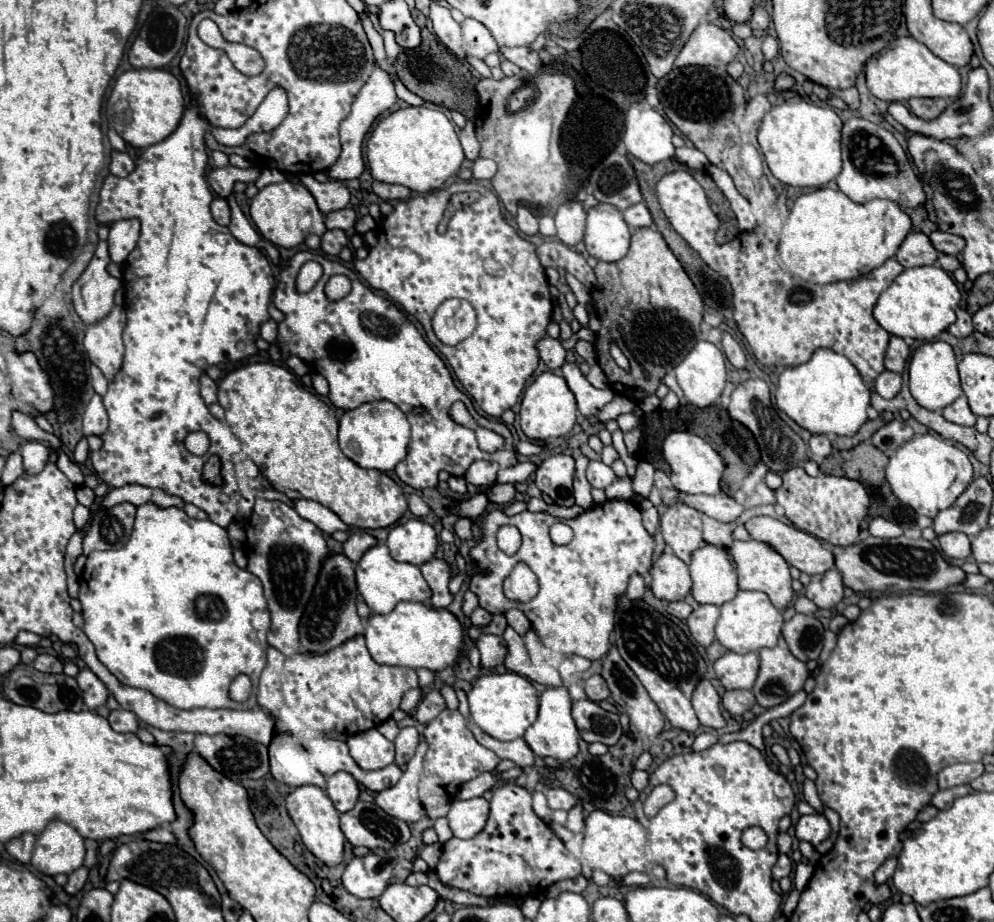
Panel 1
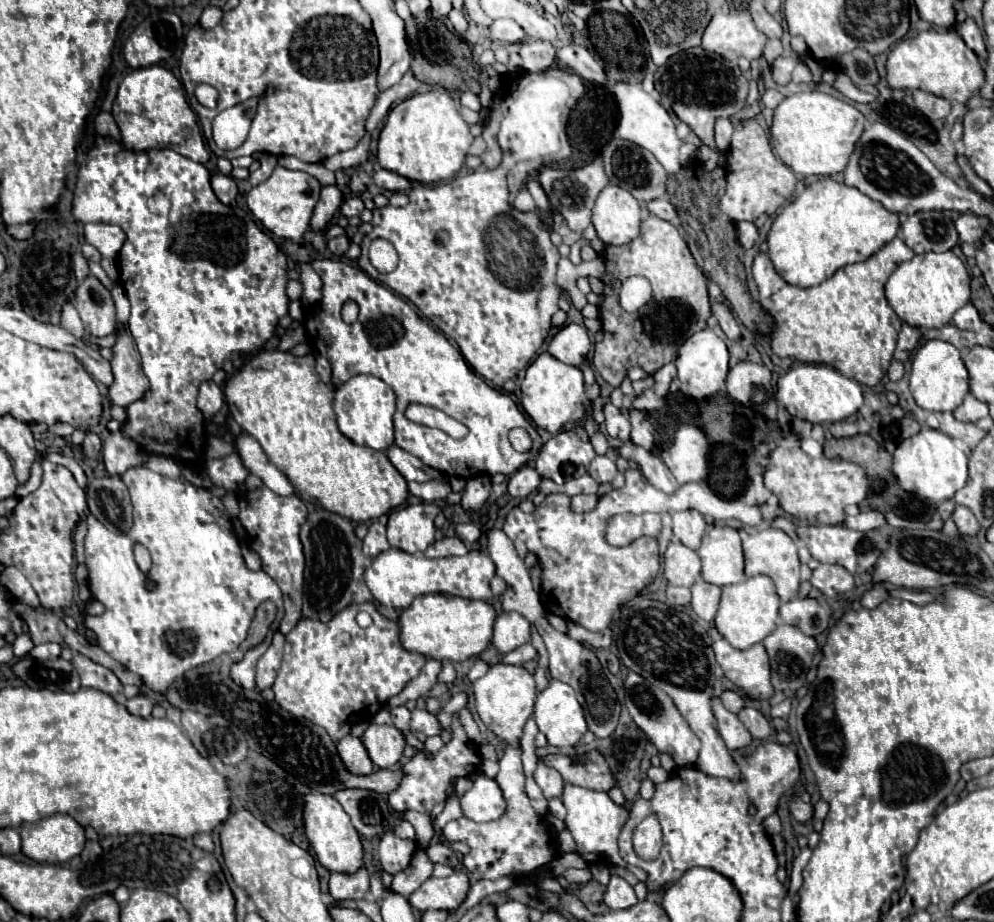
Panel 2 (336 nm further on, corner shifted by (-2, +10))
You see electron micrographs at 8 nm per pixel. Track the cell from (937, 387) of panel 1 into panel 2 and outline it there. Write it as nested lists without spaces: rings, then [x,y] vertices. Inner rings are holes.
[[[928,340],[922,344],[912,360],[910,392],[916,404],[924,410],[954,412],[962,404],[962,398],[968,394],[968,370],[960,358],[958,348],[942,340]]]

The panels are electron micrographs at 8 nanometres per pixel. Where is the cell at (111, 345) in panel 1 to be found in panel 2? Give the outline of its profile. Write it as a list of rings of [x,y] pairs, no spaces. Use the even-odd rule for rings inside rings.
[[[124,328],[118,330],[118,342],[112,350],[114,350],[112,358],[114,384],[110,386],[110,398],[114,404],[128,408],[132,402],[138,402],[146,396],[150,384],[148,378],[140,374],[140,354],[128,330]]]

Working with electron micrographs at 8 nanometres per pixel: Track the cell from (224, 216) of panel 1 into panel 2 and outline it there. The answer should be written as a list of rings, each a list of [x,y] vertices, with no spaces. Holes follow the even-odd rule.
[[[214,174],[210,182],[212,182],[212,190],[214,190],[214,194],[218,196],[218,200],[220,200],[222,204],[230,204],[230,202],[236,198],[238,188],[236,188],[234,178],[224,176],[224,174]]]

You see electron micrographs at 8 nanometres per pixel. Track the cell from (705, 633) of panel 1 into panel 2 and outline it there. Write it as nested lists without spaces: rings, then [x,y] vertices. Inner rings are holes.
[[[698,580],[692,586],[692,610],[702,620],[712,620],[716,616],[720,604],[720,588],[714,584],[708,584],[704,580]]]

